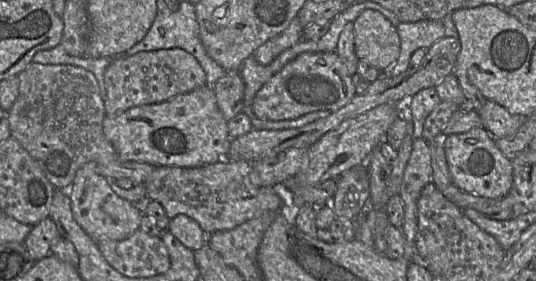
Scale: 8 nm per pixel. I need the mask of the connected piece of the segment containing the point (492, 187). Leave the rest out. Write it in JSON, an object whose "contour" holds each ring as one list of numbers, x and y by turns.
{"contour":[[484,128,447,136,445,155,453,184,459,189,492,199,504,197,510,191,513,182,512,162,499,150,496,139]]}

